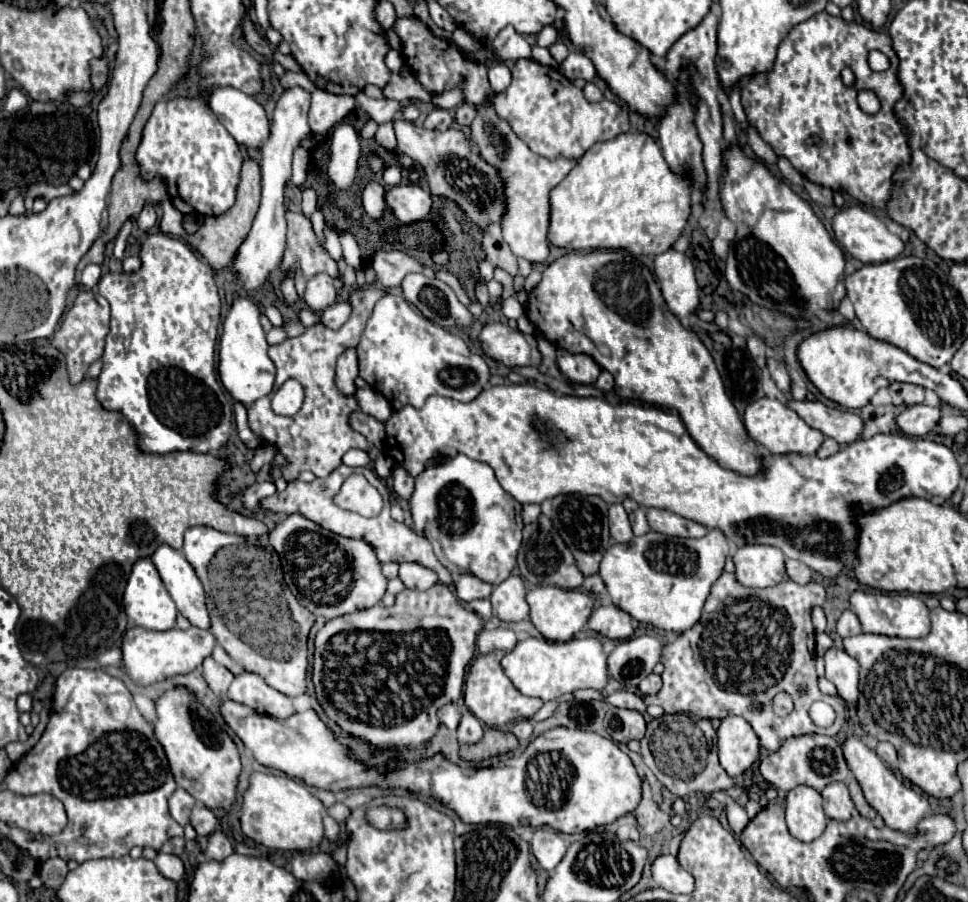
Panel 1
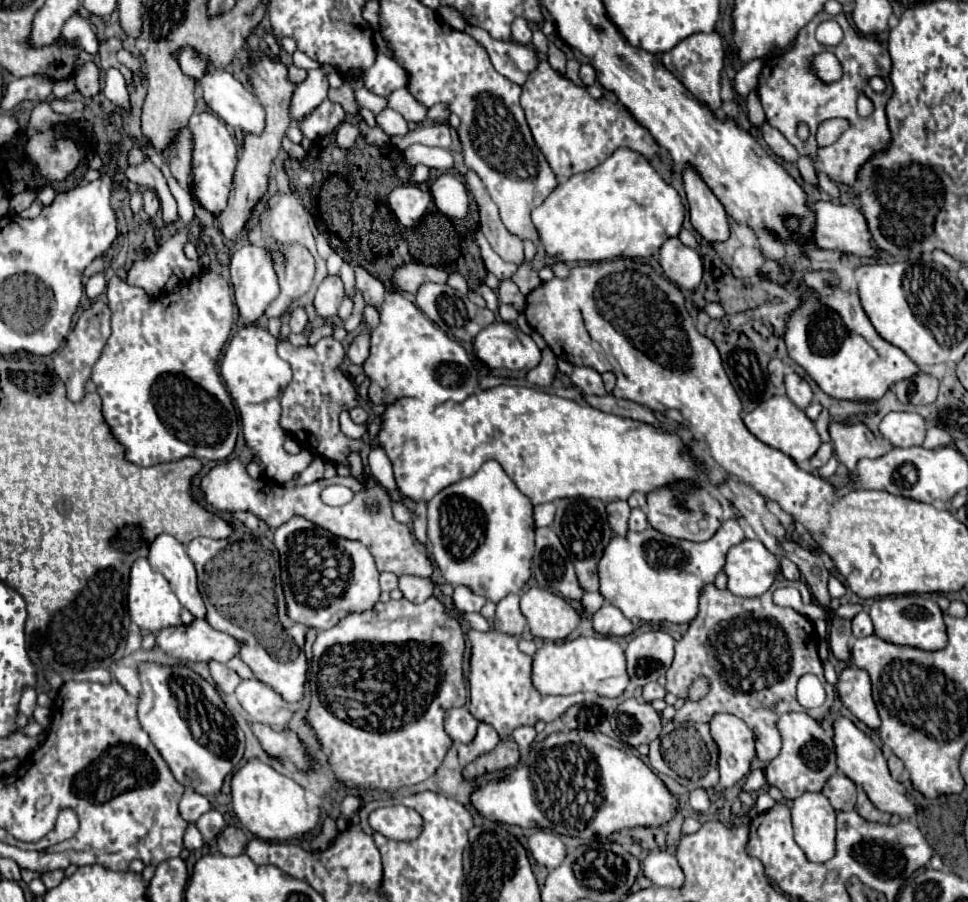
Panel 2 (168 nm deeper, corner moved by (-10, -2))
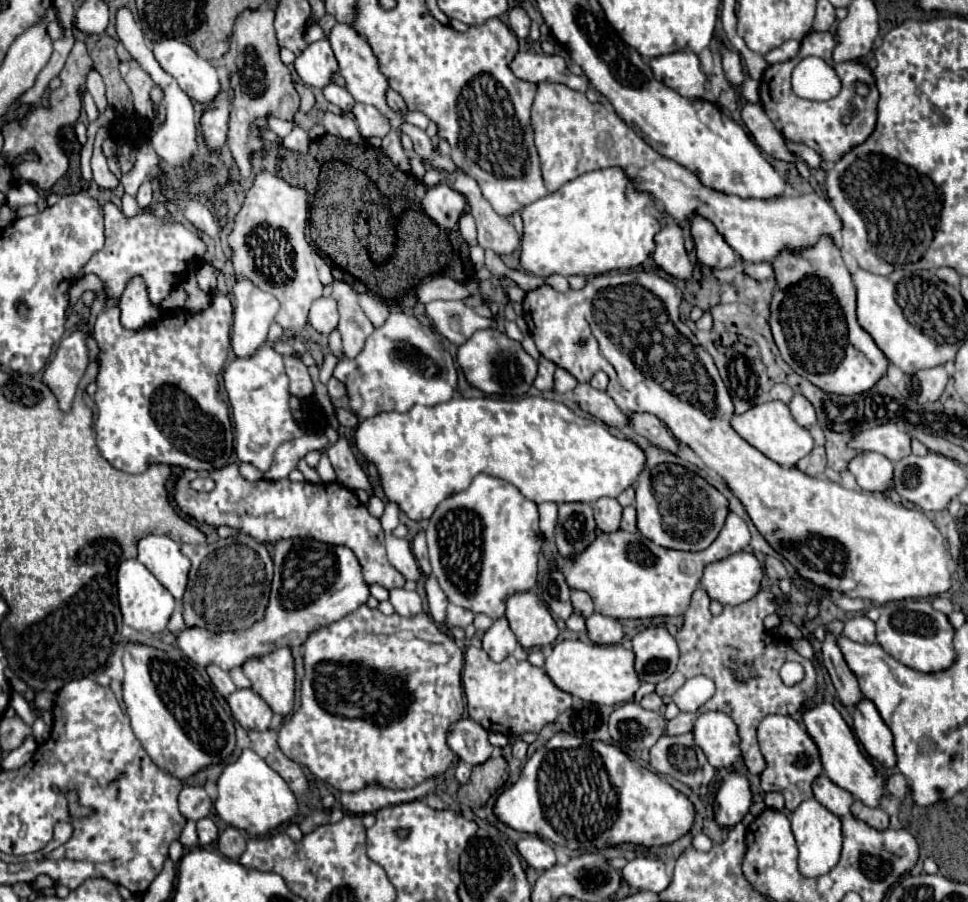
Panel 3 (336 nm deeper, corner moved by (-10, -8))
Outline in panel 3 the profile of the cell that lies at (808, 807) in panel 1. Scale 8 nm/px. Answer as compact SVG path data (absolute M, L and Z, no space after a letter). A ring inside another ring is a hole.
M817 799L803 801L791 813L791 829L799 847L799 871L805 877L819 877L837 865L841 853L841 841L843 841L841 819L833 815L829 809L825 809Z

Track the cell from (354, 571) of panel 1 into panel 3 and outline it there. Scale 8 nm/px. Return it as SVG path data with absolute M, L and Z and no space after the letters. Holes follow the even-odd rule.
M283 539L275 545L273 563L275 575L261 621L255 621L243 631L211 633L207 629L191 627L177 635L179 649L193 663L203 667L215 663L229 671L243 665L247 659L263 657L277 647L303 645L313 629L343 619L347 613L361 607L369 597L369 587L363 581L359 561L347 547L325 545L315 539Z

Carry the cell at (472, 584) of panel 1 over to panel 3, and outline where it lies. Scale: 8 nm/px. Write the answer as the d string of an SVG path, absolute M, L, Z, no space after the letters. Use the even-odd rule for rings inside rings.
M449 605L447 607L447 617L445 617L445 627L447 629L455 629L455 627L461 627L465 629L467 625L473 623L473 613L467 611L467 609L459 609L457 605Z

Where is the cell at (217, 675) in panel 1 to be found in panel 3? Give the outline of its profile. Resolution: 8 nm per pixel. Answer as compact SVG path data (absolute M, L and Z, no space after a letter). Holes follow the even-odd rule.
M209 665L209 667L207 667L207 675L209 675L211 683L215 685L215 689L217 689L223 697L229 697L229 695L237 689L235 683L231 681L231 677L229 677L229 671L225 671L225 669L217 667L217 665Z

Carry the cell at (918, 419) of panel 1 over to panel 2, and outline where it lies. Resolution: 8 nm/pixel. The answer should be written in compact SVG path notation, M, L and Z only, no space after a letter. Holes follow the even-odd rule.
M889 413L879 425L883 437L891 441L893 447L915 447L921 445L927 433L927 421L919 413Z

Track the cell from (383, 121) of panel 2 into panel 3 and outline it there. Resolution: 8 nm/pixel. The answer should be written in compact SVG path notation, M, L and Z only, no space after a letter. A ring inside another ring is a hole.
M355 103L351 109L361 135L367 137L385 137L389 133L389 125L387 121L383 121L383 115L373 107L373 105L365 105L365 103Z

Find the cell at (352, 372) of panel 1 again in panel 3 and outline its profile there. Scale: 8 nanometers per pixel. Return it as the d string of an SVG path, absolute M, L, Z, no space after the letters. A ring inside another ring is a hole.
M333 283L333 299L339 307L337 329L343 339L343 351L347 357L357 357L359 349L363 349L363 341L373 333L373 325L359 307L357 293L347 283Z

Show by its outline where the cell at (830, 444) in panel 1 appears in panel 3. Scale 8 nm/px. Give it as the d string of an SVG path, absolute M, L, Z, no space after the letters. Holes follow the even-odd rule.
M815 447L809 455L805 455L803 459L799 459L797 469L801 469L801 471L803 471L803 473L807 473L807 475L817 477L817 475L821 475L821 473L823 473L825 465L827 465L825 449L823 449L823 447Z

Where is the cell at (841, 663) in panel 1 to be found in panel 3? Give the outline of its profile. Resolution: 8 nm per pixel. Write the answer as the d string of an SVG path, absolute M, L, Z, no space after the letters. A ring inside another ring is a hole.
M863 699L853 709L853 727L857 739L861 741L863 749L885 769L893 769L897 765L897 755L893 749L893 733L887 729L883 719L879 717L875 705Z

